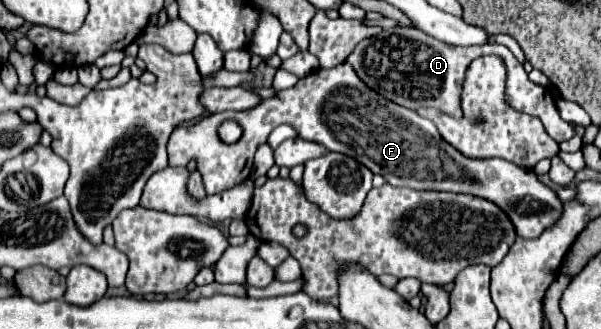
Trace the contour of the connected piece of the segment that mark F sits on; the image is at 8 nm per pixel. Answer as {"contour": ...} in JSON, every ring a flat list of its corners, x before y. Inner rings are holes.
{"contour":[[347,62,331,70,319,68,307,78,301,78,293,88,275,92,273,98,261,100,251,110,207,114,191,126,175,128,167,146,169,166,185,166,193,160,203,176,205,192,223,192,249,178,257,148,265,144,269,134,281,124,295,128,297,136,303,140,313,140,331,152,353,156,373,174,383,176,391,186,461,192,491,200,507,212,515,224,517,236,527,240,533,240,543,230,555,226,563,214,559,196,545,186,533,170,523,170,503,158,465,158,439,136,431,120,425,120,417,112,393,104,367,88],[225,120,235,120,243,128,243,136,235,144,225,144,217,134]]}

